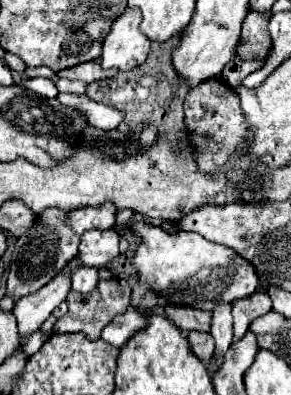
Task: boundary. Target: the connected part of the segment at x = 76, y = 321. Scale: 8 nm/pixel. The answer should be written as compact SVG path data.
M109 278L109 280L99 280L97 288L89 294L81 294L81 292L69 292L67 296L67 304L69 304L69 312L59 318L53 326L53 332L85 332L89 336L89 340L97 340L101 338L103 328L121 312L127 310L131 300L131 286L127 284L127 280L121 278Z

